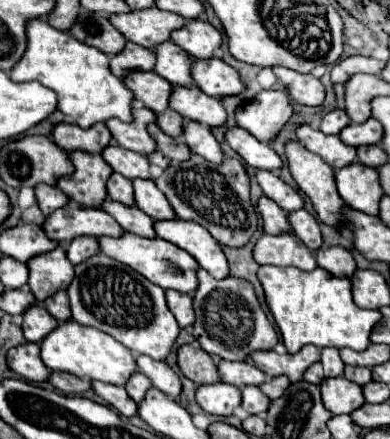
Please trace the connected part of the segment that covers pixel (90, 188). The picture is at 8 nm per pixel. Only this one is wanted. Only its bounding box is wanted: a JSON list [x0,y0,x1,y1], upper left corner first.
[57,151,113,207]

